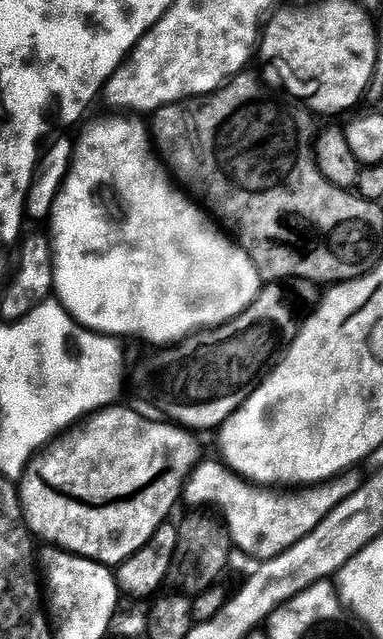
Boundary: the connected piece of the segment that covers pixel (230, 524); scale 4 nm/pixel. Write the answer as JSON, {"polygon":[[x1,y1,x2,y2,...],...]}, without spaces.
{"polygon":[[202,460,185,481,182,503,189,506,210,506,211,509,218,510,230,543,262,563,287,552,287,548,299,544,303,536,315,532,315,528,319,528,319,524,323,524,323,520,327,520,327,516,331,516,331,512,339,508,343,500,357,491,359,482,353,476,346,472,324,484,303,488,298,492,268,492,241,479,220,460]]}

